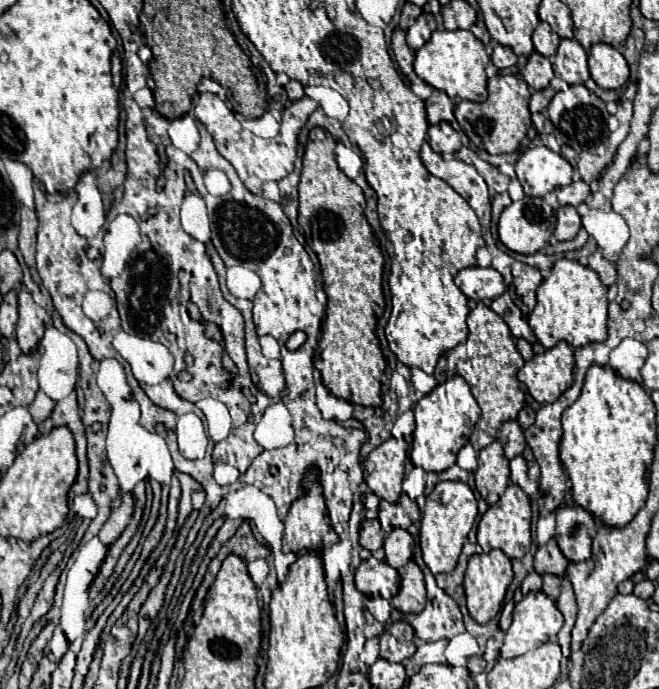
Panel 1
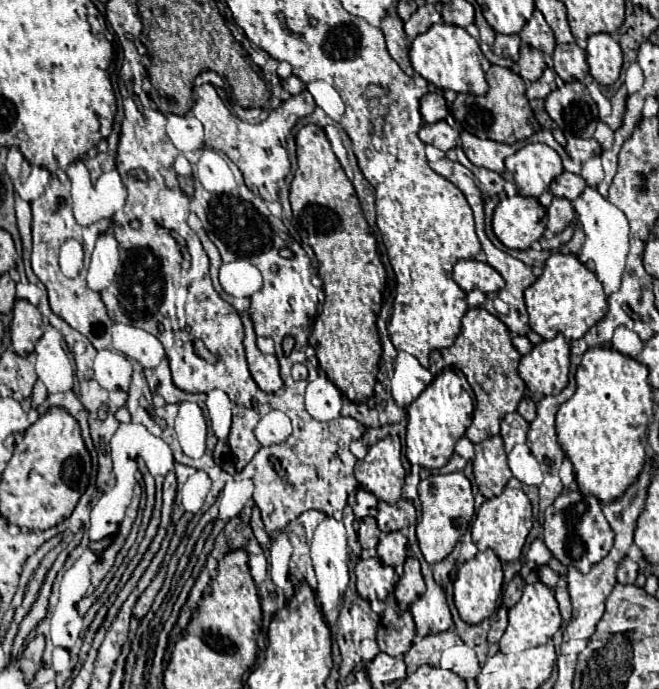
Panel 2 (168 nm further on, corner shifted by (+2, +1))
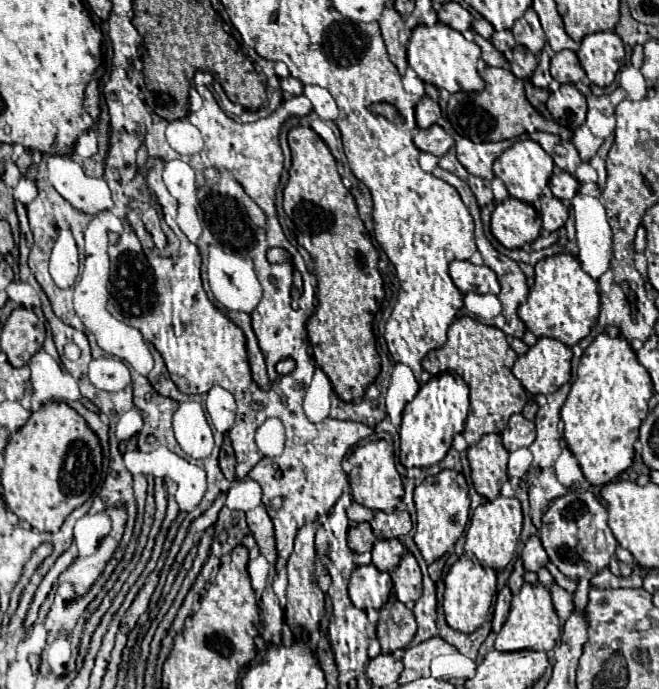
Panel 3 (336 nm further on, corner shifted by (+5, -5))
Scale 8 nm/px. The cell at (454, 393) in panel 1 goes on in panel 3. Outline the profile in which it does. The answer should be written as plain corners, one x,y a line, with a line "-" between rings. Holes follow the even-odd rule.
456,372
432,376
420,386
412,402
406,404
400,424
400,462
406,468
428,468
438,464
452,446
454,434
464,430
468,416
468,386

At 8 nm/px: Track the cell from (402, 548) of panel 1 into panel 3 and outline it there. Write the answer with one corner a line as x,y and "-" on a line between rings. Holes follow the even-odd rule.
397,538
378,540
372,550
372,564
380,570
392,572
398,568
404,552
404,546

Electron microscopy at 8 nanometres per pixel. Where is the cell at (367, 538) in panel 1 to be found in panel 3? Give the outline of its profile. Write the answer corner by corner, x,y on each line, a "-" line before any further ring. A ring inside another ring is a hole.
360,522
360,524
354,524
350,526
348,530
348,548
352,552
370,552
372,546
374,546
374,534
372,534
372,528
368,522

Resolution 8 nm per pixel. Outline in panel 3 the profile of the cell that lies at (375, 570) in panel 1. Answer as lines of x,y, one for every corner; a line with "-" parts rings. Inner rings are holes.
368,564
368,566
358,566
352,572
348,594
356,608
379,610
388,600
392,587
389,572
380,571
372,564

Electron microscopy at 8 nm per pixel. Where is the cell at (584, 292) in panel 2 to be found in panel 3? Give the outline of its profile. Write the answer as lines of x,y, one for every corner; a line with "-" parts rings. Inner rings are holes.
554,254
536,264
536,284
528,294
528,300
518,308
518,314
526,328
542,338
552,336
566,346
578,344
586,338
596,324
600,314
600,294
598,282
592,280
582,268
576,256
572,254

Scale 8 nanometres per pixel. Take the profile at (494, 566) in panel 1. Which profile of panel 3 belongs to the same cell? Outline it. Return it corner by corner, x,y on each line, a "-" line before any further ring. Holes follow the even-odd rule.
460,556
454,566
450,568
450,572
446,574
444,578
444,584
446,584
446,590
444,590
444,616
446,616
446,622
452,630
458,630
458,632
474,632
478,630
488,614
490,614
490,606
496,598
496,592
498,592
498,586
496,586
496,572
492,568
484,568
480,566
478,562
466,558
466,556

